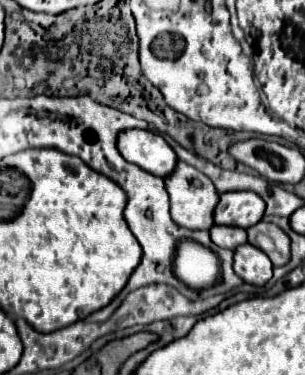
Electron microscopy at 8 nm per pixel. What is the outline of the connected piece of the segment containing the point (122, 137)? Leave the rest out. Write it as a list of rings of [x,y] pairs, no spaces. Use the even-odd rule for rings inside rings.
[[[125,129],[119,133],[117,149],[125,161],[135,163],[157,177],[167,177],[177,163],[177,155],[167,141],[159,133],[143,129]]]

